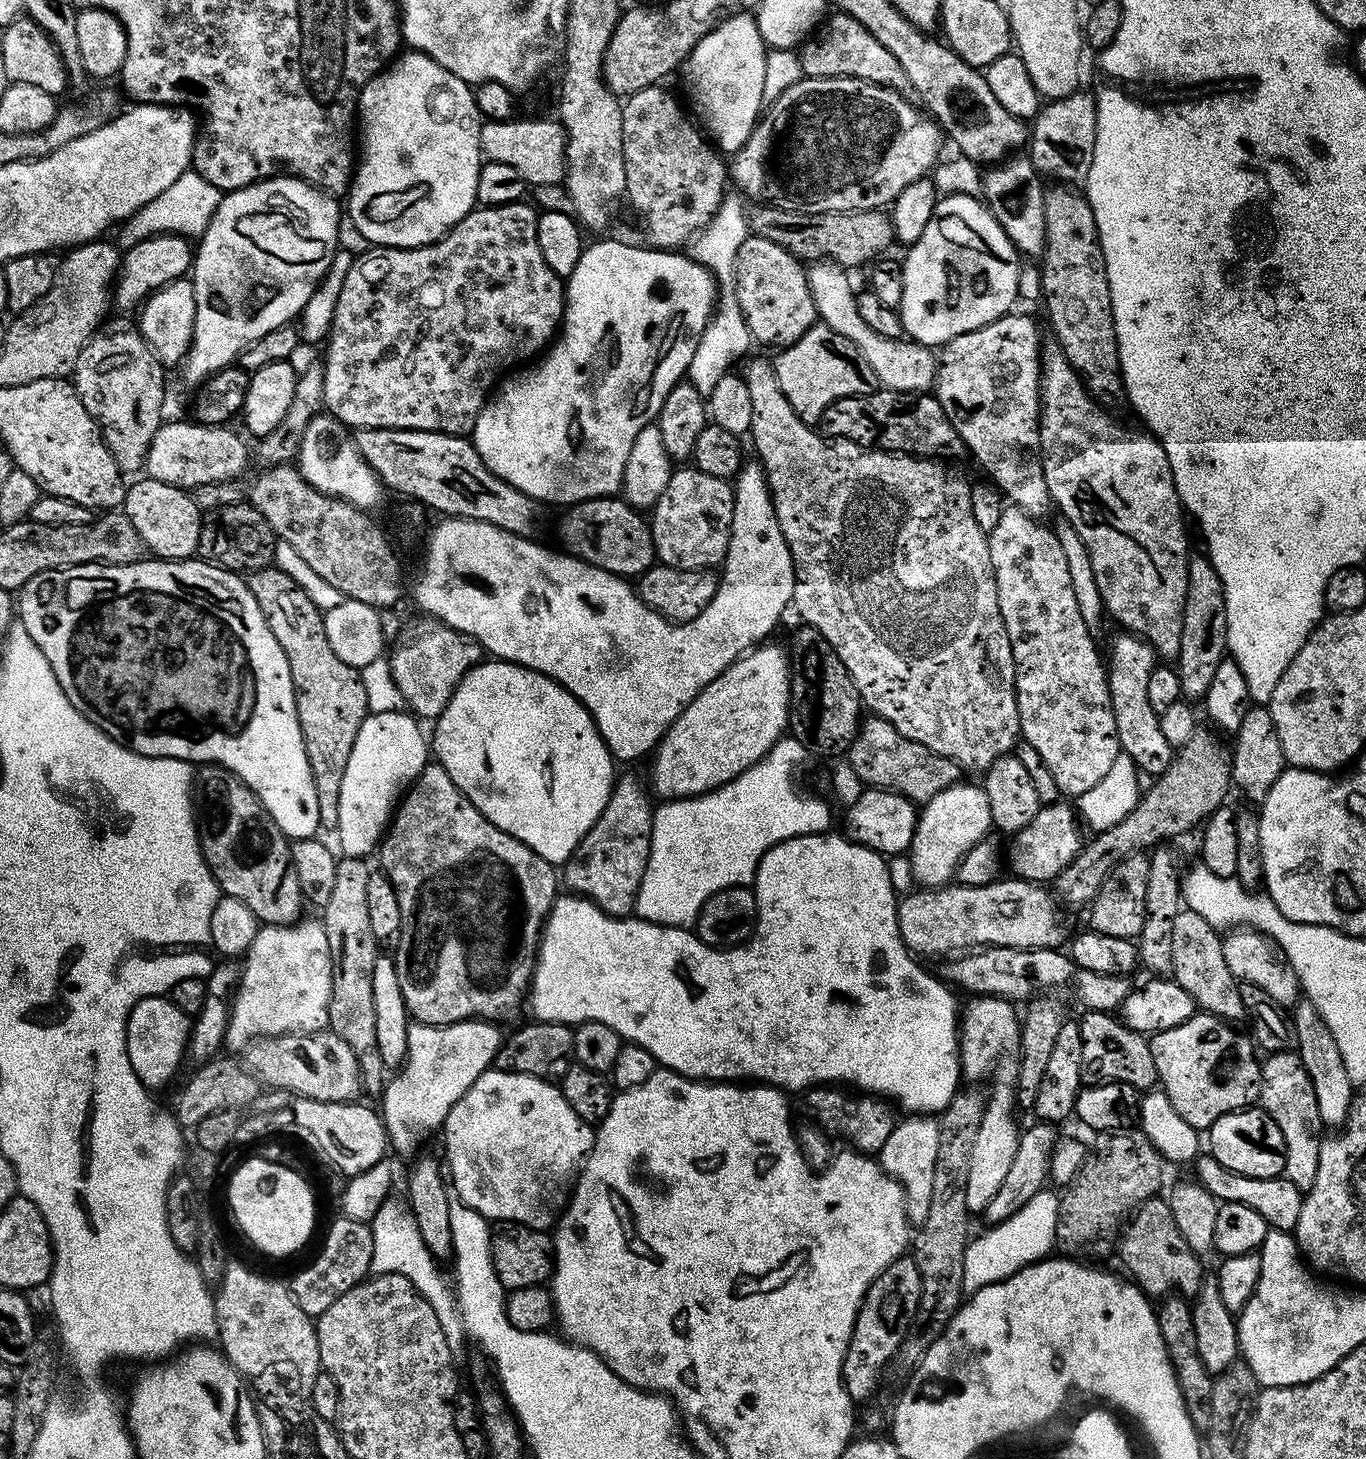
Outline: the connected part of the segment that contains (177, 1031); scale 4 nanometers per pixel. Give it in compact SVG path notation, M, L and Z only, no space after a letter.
M167 995L144 996L134 1005L128 1015L126 1054L130 1054L130 1066L134 1066L134 1074L138 1074L145 1088L164 1088L175 1078L180 1063L185 1063L191 1033L190 1017L178 1010Z

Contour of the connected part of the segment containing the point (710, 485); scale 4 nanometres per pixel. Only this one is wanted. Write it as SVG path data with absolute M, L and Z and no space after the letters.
M694 466L677 467L670 482L666 482L666 490L662 490L658 502L650 509L650 527L657 561L682 570L715 569L723 561L732 537L733 495L734 488L729 481L714 478L710 474L700 472Z

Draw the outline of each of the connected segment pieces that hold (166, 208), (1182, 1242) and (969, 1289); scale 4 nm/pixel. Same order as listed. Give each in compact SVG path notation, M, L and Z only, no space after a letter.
M189 168L179 176L172 186L156 199L152 199L121 225L119 245L129 248L149 236L163 235L173 232L175 235L198 238L208 229L217 206L223 200L219 188L211 186L195 169Z
M1164 1198L1147 1200L1132 1213L1119 1237L1118 1256L1119 1252L1120 1260L1129 1272L1125 1273L1149 1298L1164 1298L1173 1290L1185 1298L1192 1298L1206 1279L1204 1268L1200 1265L1201 1257L1190 1250L1190 1246L1186 1246L1186 1238L1178 1234L1174 1214L1170 1214L1170 1206Z
M1041 1190L1026 1202L1010 1218L1000 1224L985 1227L981 1236L973 1235L966 1246L966 1254L962 1262L962 1286L964 1292L971 1294L982 1290L982 1286L990 1286L994 1282L1002 1282L1010 1278L1018 1270L1045 1259L1054 1248L1056 1239L1056 1215L1060 1209L1060 1196L1057 1193Z

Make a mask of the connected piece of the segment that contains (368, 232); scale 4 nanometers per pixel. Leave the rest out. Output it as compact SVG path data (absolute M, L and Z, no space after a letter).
M408 50L403 53L404 60L395 61L396 68L388 66L379 74L373 76L371 84L367 84L364 93L360 95L358 109L358 136L364 139L364 145L358 148L358 163L354 168L354 179L346 193L346 216L352 219L352 224L364 236L372 236L371 243L385 248L421 248L424 244L432 244L436 240L443 240L444 235L465 216L467 212L477 207L476 187L478 174L482 163L480 148L480 128L482 117L476 105L475 95L469 85L461 82L458 77L452 76L450 70L438 66L428 58L424 52Z

